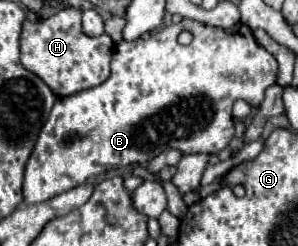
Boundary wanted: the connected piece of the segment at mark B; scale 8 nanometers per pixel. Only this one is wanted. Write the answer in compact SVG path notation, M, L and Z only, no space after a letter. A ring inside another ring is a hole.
M182 19L180 23L168 25L162 31L152 33L150 39L118 43L110 69L112 73L104 83L68 97L60 97L54 103L26 165L26 205L48 201L104 171L134 163L148 163L166 149L180 149L182 153L218 153L226 149L234 137L230 115L232 103L244 99L250 107L260 107L266 89L276 83L278 75L276 59L256 43L250 27L238 23L222 29L194 19ZM182 29L192 31L194 39L190 45L178 43L176 37Z

